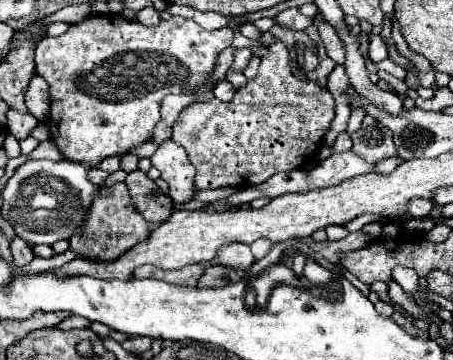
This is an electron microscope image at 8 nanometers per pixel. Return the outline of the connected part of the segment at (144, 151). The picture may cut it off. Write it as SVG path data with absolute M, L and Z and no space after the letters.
M147 141L144 144L133 148L129 151L129 153L137 155L139 158L150 158L154 152L158 149L159 146L154 144L153 142Z

